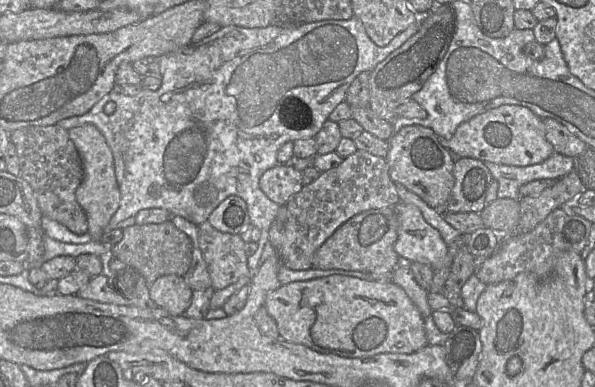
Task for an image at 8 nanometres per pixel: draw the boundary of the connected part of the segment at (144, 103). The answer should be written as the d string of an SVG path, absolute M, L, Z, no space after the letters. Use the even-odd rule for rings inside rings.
M356 17L348 20L323 20L311 23L304 23L298 26L268 26L261 28L244 28L240 26L224 26L217 32L204 38L198 43L192 43L174 52L158 57L158 63L161 68L162 84L157 91L142 89L135 96L125 96L114 91L105 95L99 100L90 111L81 116L74 116L63 119L58 122L61 128L67 131L80 127L85 124L93 124L102 133L108 146L110 147L113 159L115 176L120 190L120 205L114 215L111 217L106 231L118 228L118 224L123 220L135 216L140 210L148 208L162 208L169 211L172 216L181 216L187 221L199 226L205 222L212 211L228 196L238 196L244 200L250 222L257 227L260 232L260 238L257 242L257 250L254 254L248 256L247 263L250 272L254 272L260 265L260 257L264 245L269 241L269 228L277 218L280 206L271 201L260 189L259 181L262 174L277 165L277 154L280 147L288 142L294 142L299 139L314 138L320 131L325 121L329 118L334 108L345 100L347 89L352 81L362 72L371 72L380 62L385 60L389 54L399 48L409 38L411 38L419 29L419 23L416 23L406 30L399 33L387 46L378 47L367 35L361 21ZM108 102L114 102L117 108L114 113L107 115L104 107Z

